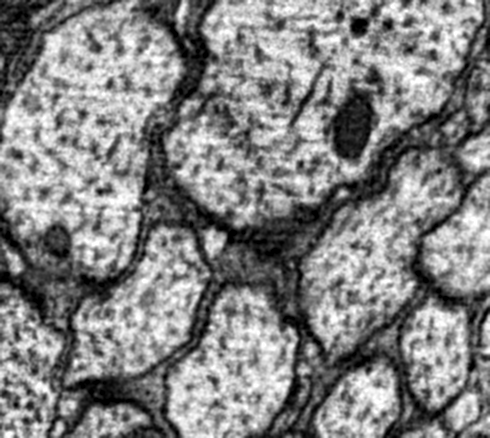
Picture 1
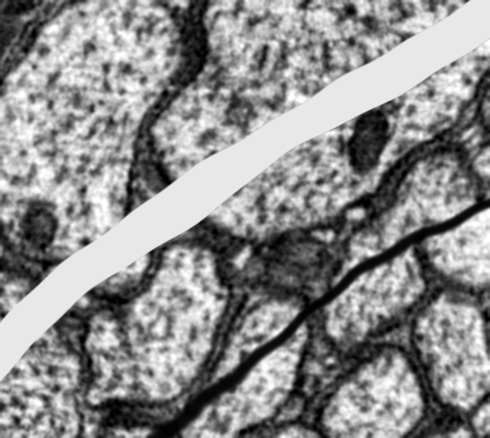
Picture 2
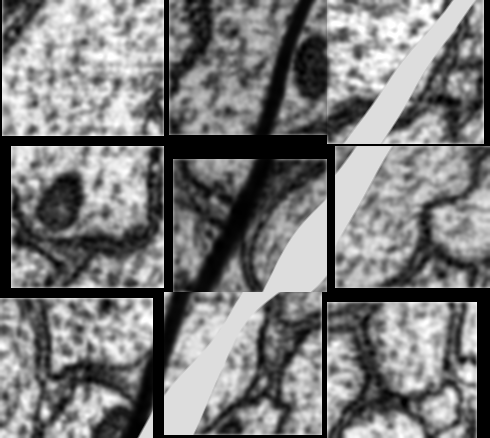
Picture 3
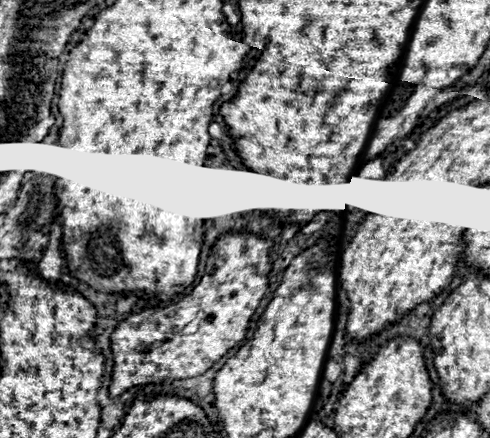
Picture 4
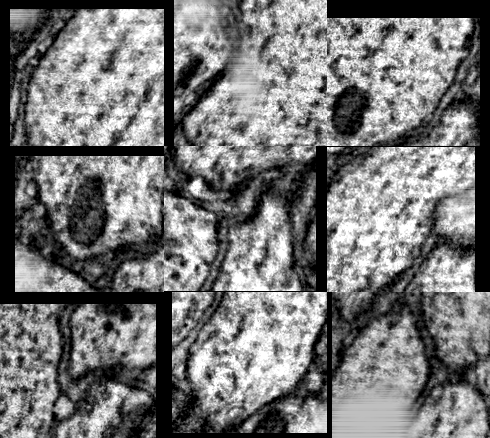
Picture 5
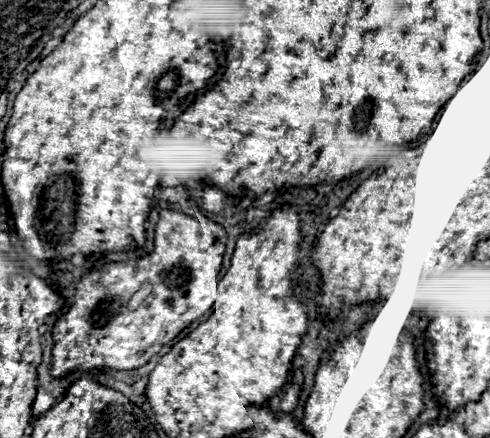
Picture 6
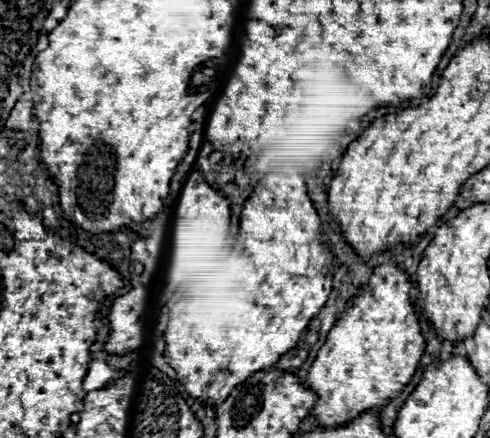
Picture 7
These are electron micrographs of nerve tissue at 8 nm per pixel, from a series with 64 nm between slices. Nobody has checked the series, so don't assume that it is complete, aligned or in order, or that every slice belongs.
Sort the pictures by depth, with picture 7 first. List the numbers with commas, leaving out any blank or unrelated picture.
7, 6, 5, 3, 4, 2, 1

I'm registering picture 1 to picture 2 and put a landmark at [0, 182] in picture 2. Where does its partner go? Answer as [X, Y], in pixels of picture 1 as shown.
[16, 191]

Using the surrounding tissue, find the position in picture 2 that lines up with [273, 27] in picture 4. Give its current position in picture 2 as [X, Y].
[240, 35]

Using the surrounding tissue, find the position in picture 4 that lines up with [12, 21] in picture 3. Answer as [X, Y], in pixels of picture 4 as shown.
[82, 18]

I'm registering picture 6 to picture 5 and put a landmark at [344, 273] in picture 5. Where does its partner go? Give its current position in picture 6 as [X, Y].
[343, 293]

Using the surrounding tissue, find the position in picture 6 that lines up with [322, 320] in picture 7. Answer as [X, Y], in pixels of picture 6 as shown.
[308, 351]

